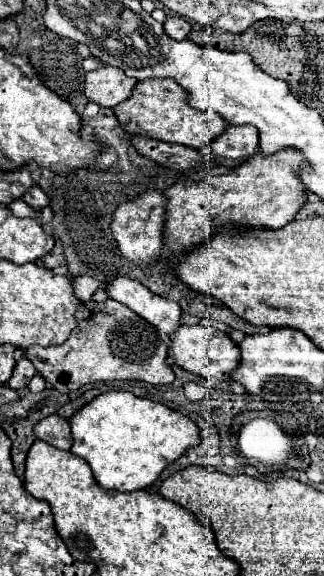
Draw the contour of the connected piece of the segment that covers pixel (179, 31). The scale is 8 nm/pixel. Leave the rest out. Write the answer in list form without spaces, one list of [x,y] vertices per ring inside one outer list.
[[[169,16],[165,20],[163,28],[165,28],[167,36],[173,38],[173,40],[185,40],[187,34],[191,32],[191,24],[185,18],[181,18],[181,16]]]

